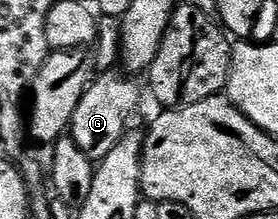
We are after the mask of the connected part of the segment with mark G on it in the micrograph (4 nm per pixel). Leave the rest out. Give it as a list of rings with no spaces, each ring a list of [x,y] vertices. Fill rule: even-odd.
[[[121,73],[115,74],[98,74],[86,86],[68,129],[68,134],[75,145],[79,145],[79,150],[87,153],[87,157],[94,161],[107,157],[107,153],[111,153],[111,149],[119,143],[130,128],[129,118],[136,113],[137,102],[141,99],[141,91],[133,84],[136,82],[132,78]]]

